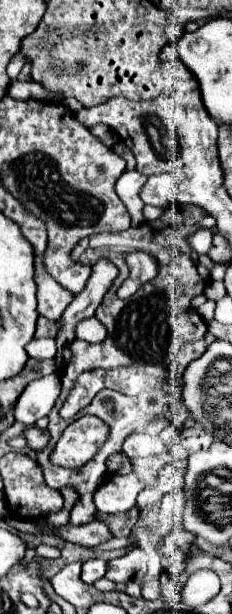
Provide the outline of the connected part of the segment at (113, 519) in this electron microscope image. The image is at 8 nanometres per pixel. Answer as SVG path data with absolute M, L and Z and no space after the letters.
M134 505L130 511L108 515L104 523L110 527L110 533L114 537L128 537L132 527L134 527L134 523L136 523L136 519L138 519L138 513L140 513L140 509Z

